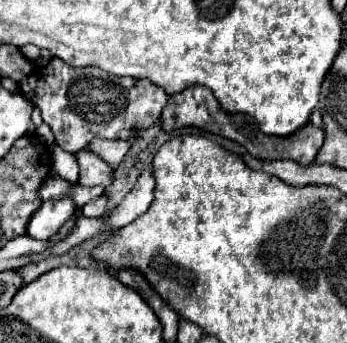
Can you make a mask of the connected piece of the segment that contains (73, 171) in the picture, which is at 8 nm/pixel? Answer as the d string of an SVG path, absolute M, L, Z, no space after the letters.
M58 145L52 147L52 169L54 169L54 173L58 173L64 181L68 181L68 183L72 183L72 185L78 185L80 167L78 167L76 155L60 149Z

